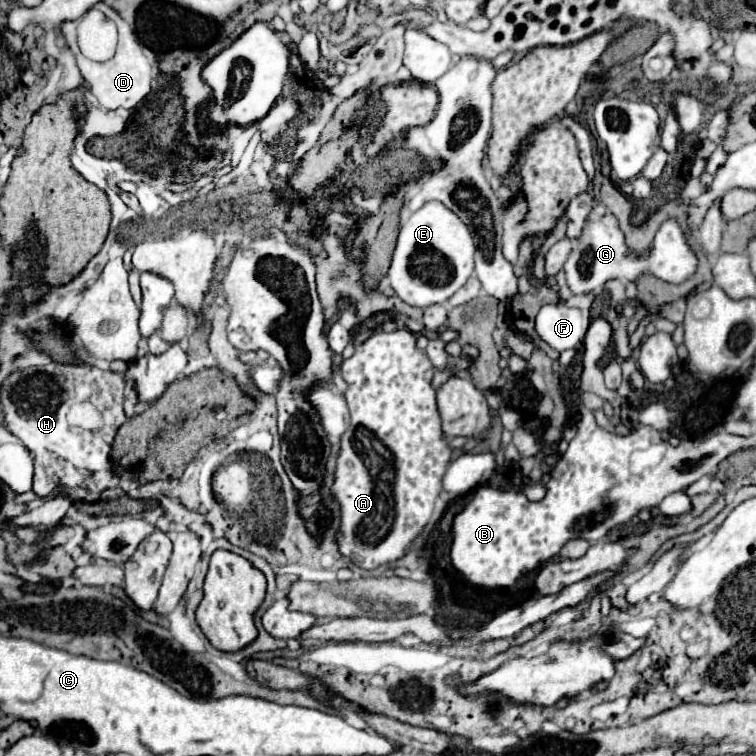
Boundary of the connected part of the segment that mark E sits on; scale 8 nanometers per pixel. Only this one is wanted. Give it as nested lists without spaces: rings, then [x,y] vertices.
[[[432,201],[412,213],[400,227],[388,279],[396,295],[412,307],[448,301],[474,273],[474,239],[468,227],[444,205]]]

